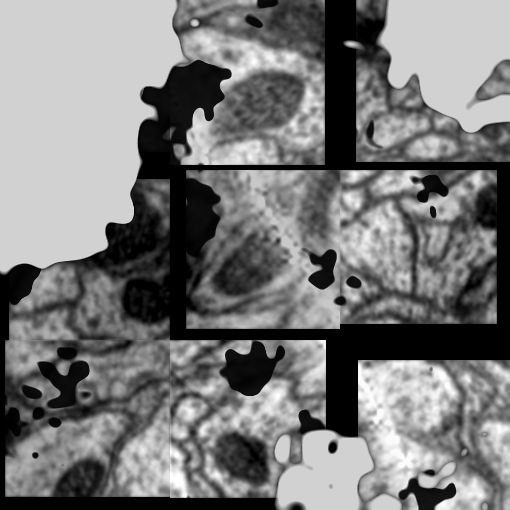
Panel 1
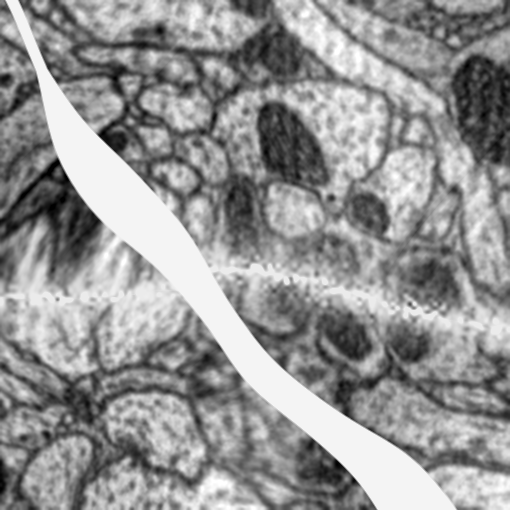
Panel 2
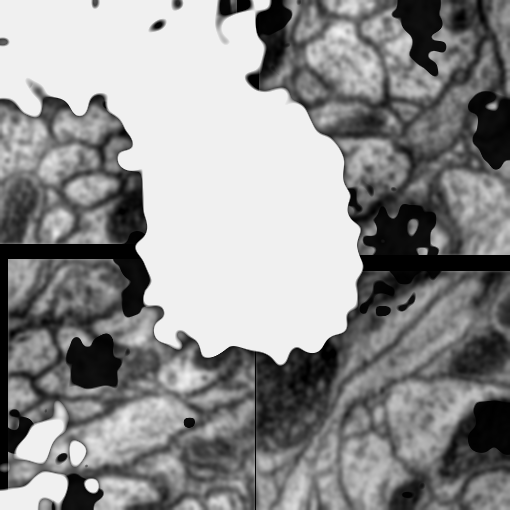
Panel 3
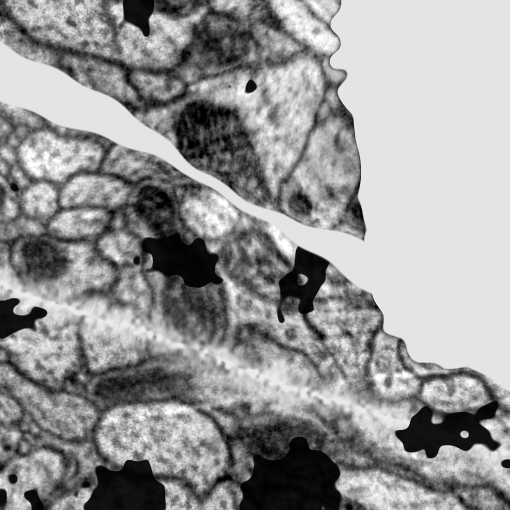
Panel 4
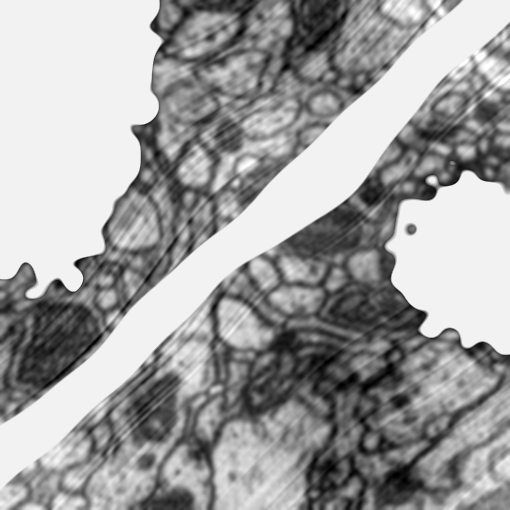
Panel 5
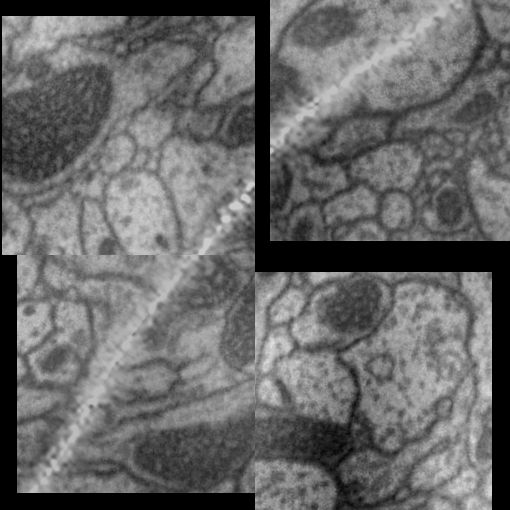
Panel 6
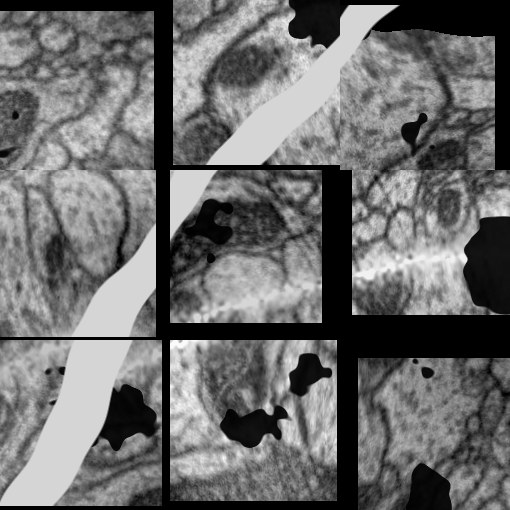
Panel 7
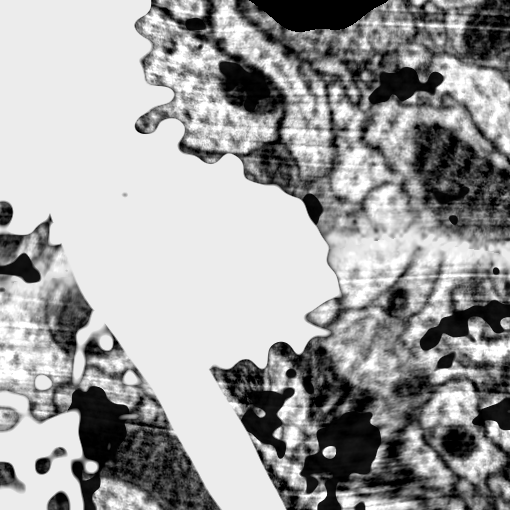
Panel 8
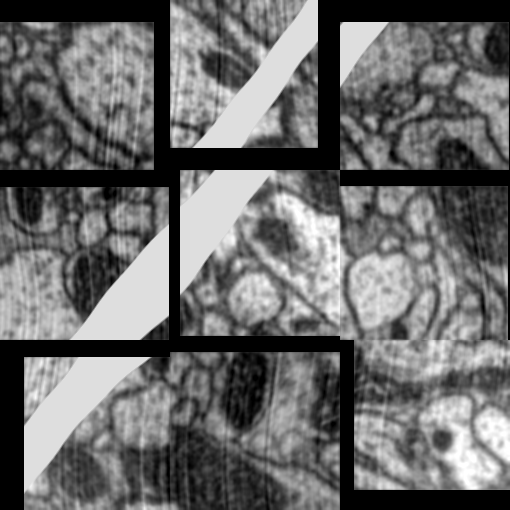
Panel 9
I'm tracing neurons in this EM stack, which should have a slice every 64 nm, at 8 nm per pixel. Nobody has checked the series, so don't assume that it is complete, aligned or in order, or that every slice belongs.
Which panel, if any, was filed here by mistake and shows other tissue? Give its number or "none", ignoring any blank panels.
5

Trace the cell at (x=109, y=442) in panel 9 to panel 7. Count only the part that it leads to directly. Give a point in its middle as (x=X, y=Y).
(x=388, y=483)

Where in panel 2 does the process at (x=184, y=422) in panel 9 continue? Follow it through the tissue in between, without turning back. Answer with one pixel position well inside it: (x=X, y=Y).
(x=173, y=357)

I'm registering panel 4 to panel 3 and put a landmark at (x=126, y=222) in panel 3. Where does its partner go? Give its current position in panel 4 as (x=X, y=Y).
(x=36, y=258)

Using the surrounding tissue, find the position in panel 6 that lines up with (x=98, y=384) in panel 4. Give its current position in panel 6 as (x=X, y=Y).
(x=342, y=436)

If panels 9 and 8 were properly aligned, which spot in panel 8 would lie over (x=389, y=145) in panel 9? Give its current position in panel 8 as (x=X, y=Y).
(x=368, y=125)

